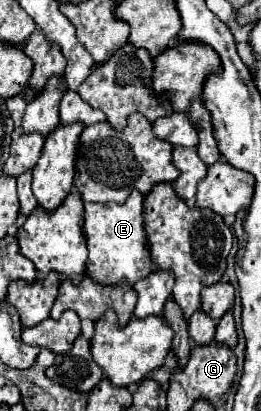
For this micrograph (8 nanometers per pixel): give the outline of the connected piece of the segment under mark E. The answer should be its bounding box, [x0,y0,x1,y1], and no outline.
[84,192,156,286]

